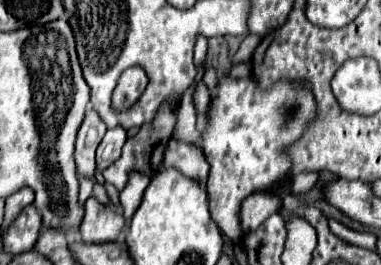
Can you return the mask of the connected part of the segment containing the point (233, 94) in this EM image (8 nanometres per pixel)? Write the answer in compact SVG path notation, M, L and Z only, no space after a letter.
M229 76L221 78L217 98L211 104L203 130L203 156L211 166L207 180L211 218L233 242L243 238L237 220L241 200L287 178L289 158L281 154L281 148L295 142L313 118L315 100L301 84L297 88L297 84L277 82L277 86L269 90L259 90L251 76L241 80L231 80Z

